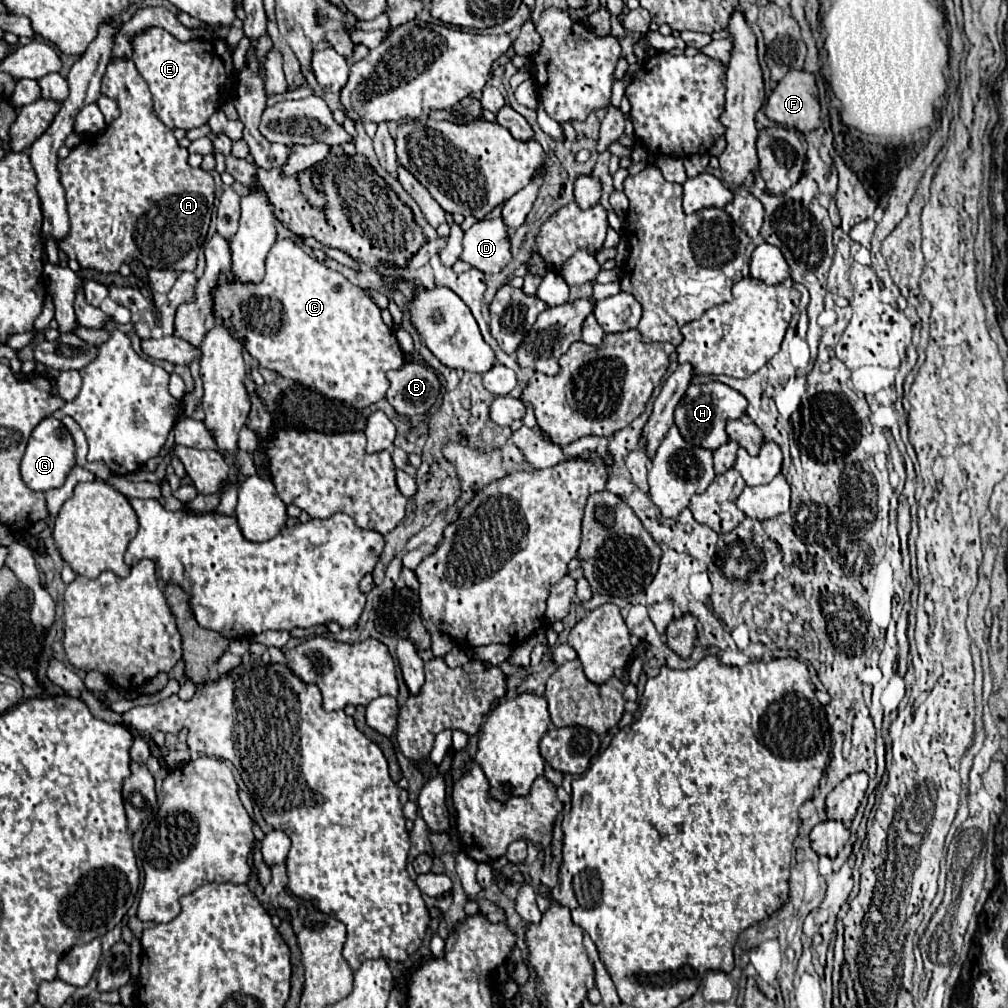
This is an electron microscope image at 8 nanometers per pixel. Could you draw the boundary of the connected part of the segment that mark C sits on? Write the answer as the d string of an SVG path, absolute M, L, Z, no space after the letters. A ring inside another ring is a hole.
M279 239L279 241L271 247L269 259L267 259L267 273L265 273L265 277L263 277L261 283L241 283L241 281L235 277L235 273L233 273L231 269L225 269L225 271L219 275L219 281L217 281L215 289L211 291L211 297L213 297L213 315L223 321L225 329L231 331L231 335L233 335L237 341L243 341L243 347L249 351L249 355L251 355L253 359L259 361L261 367L271 369L271 371L279 373L281 377L299 381L299 383L303 383L303 385L307 385L307 387L311 387L311 389L317 389L319 393L323 393L323 395L327 395L327 397L331 397L331 399L339 399L339 401L343 401L343 403L349 403L349 405L355 407L355 409L365 409L365 407L369 407L369 405L381 401L381 399L385 397L387 389L389 389L389 381L387 381L385 373L387 373L389 369L399 369L399 367L405 363L405 353L401 351L399 341L397 341L393 329L383 323L383 319L381 319L381 309L365 295L365 291L363 291L361 287L353 285L353 283L351 283L345 275L341 275L339 271L333 271L333 269L329 269L327 265L319 263L315 257L309 257L293 239Z

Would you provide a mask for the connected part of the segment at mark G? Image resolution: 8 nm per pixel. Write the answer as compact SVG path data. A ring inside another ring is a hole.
M55 417L43 419L33 429L25 455L23 455L23 461L21 461L23 481L33 491L47 491L53 487L61 487L61 483L65 481L65 475L69 473L69 467L73 467L73 465L75 465L75 445L73 445L71 433L59 419L55 419Z

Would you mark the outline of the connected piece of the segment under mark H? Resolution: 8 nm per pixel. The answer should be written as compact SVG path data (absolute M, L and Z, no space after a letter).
M711 381L705 385L691 385L683 401L675 409L675 425L679 427L681 435L689 439L689 443L697 443L699 447L715 451L721 443L729 439L725 433L725 421L739 419L745 413L745 407L747 407L745 397L723 383Z

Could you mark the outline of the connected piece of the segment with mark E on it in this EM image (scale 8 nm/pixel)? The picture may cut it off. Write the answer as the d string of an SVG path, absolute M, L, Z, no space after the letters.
M149 29L147 33L135 37L133 41L133 63L141 77L149 83L151 95L153 95L153 107L155 115L169 127L169 129L193 129L199 127L215 113L215 109L221 107L223 97L231 95L231 83L235 79L233 73L233 61L231 61L231 49L223 41L187 41L181 43L175 37L171 37L163 29Z

